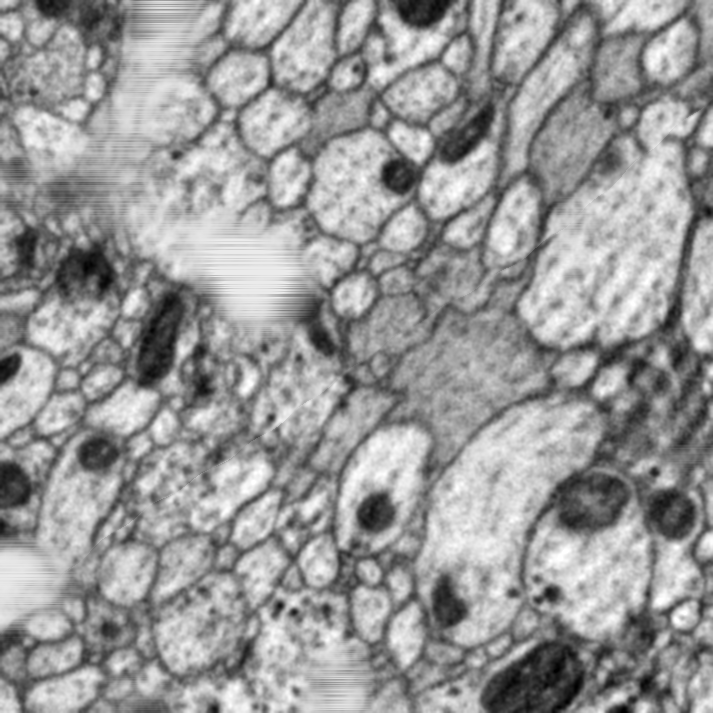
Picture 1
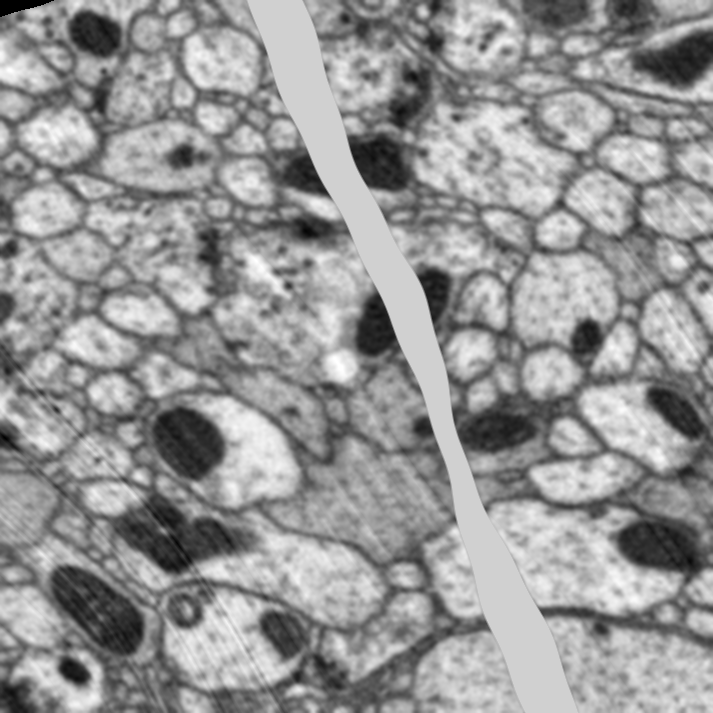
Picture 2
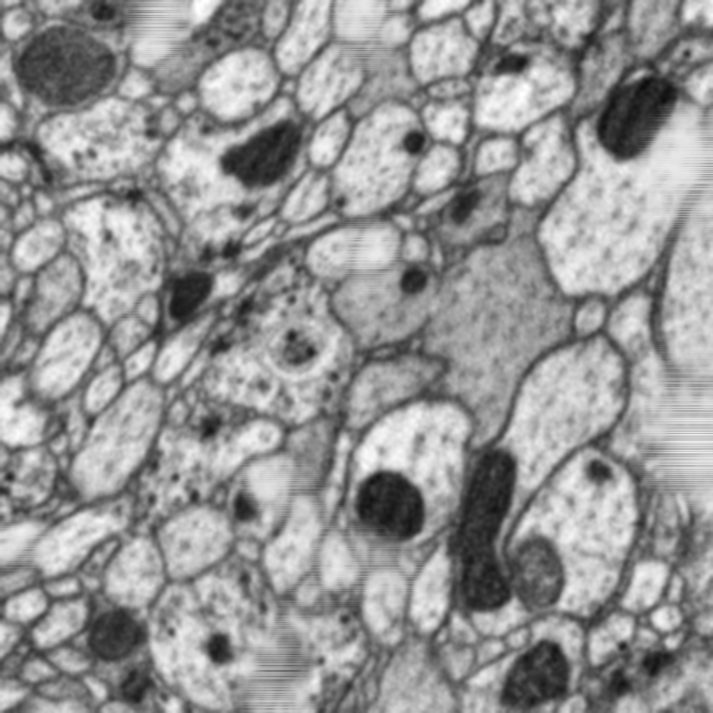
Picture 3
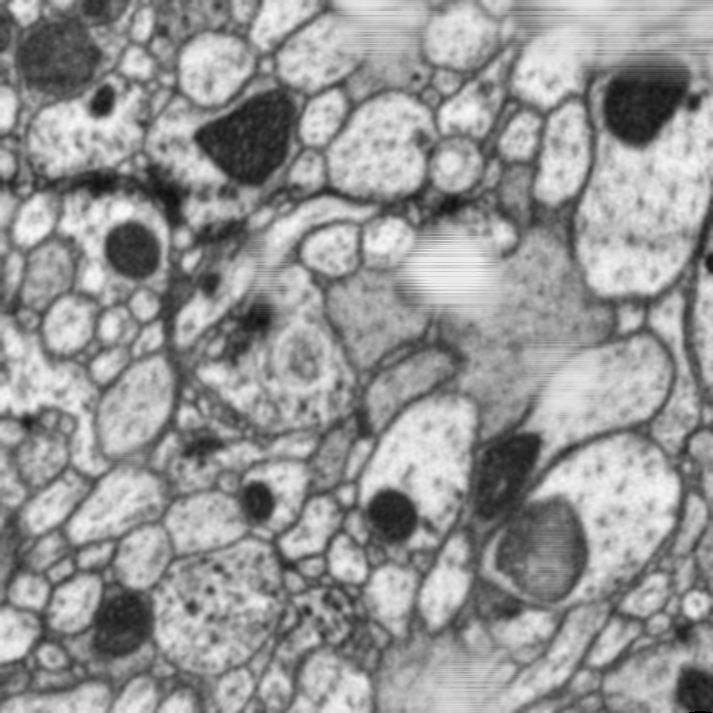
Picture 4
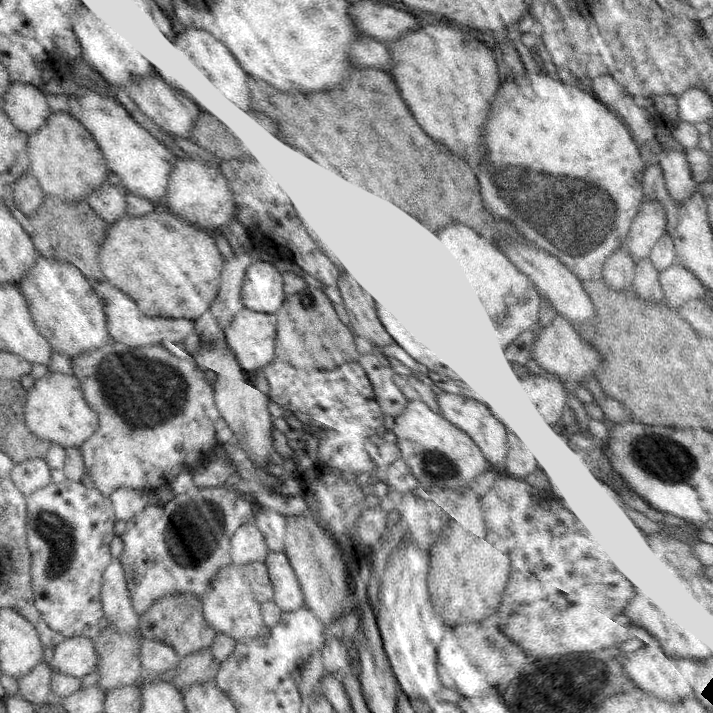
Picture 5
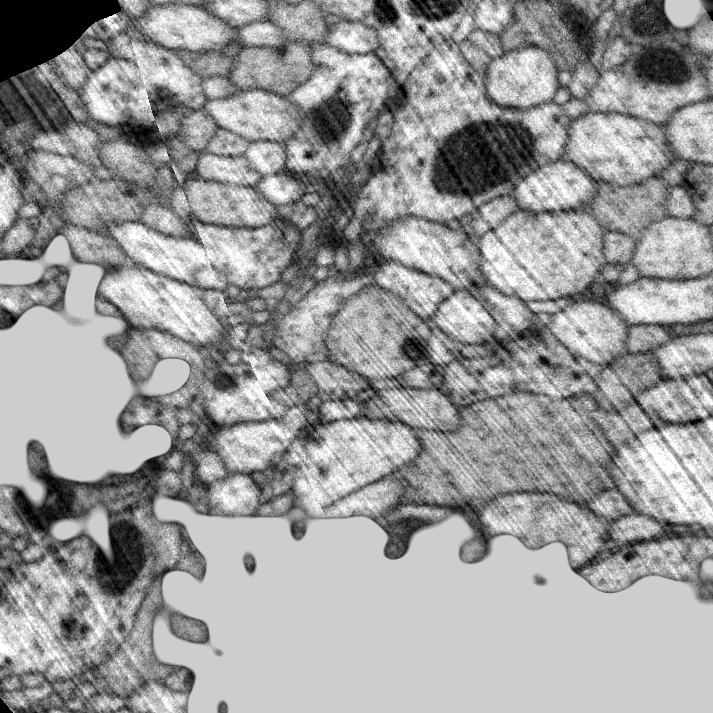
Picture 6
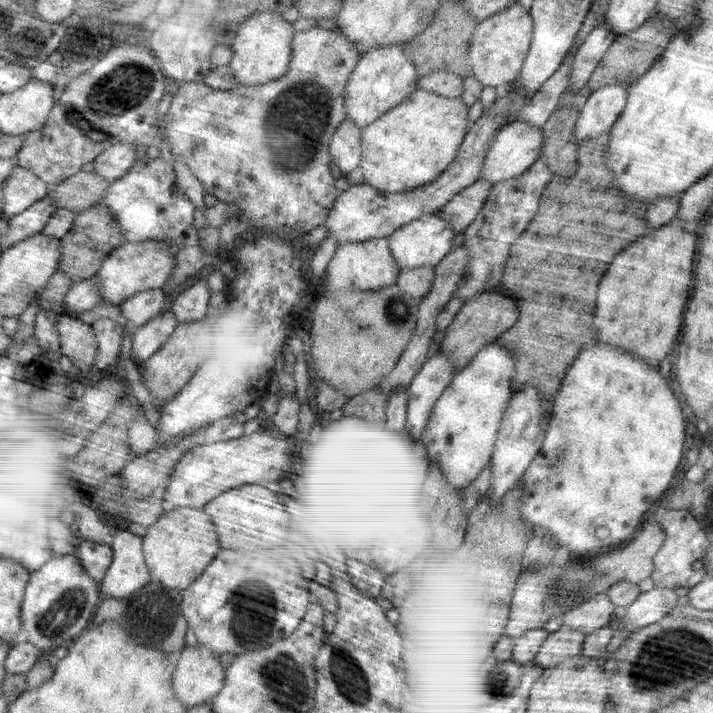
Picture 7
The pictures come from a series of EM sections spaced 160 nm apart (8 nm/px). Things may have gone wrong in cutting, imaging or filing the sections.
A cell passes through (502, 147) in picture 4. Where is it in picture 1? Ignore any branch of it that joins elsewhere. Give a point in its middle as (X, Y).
(467, 229)

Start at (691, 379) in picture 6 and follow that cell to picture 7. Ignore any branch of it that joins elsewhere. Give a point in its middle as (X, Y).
(603, 107)

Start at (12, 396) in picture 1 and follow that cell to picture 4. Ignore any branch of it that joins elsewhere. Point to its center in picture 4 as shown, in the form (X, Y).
(72, 323)

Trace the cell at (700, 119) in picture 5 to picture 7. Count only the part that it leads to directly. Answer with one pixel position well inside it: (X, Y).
(712, 594)

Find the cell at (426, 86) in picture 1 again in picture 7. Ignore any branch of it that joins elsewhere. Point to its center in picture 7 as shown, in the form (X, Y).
(499, 47)

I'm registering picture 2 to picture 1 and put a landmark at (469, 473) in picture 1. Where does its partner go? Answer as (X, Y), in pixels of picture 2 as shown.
(251, 531)

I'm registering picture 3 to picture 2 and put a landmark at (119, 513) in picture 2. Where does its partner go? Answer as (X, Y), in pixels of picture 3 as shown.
(437, 620)

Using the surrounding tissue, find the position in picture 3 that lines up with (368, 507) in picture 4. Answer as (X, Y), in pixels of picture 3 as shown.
(371, 492)

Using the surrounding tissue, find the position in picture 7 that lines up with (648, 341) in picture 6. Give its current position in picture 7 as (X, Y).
(530, 123)

